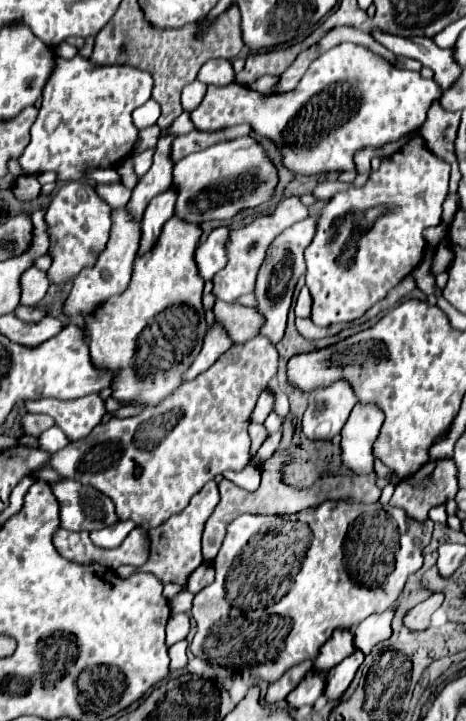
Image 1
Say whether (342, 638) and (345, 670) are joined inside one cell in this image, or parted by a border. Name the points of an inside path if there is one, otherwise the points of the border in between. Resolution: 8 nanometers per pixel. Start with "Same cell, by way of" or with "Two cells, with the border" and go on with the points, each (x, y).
Two cells, with the border (326, 675), (341, 660), (348, 658), (348, 655), (352, 655), (355, 648)

